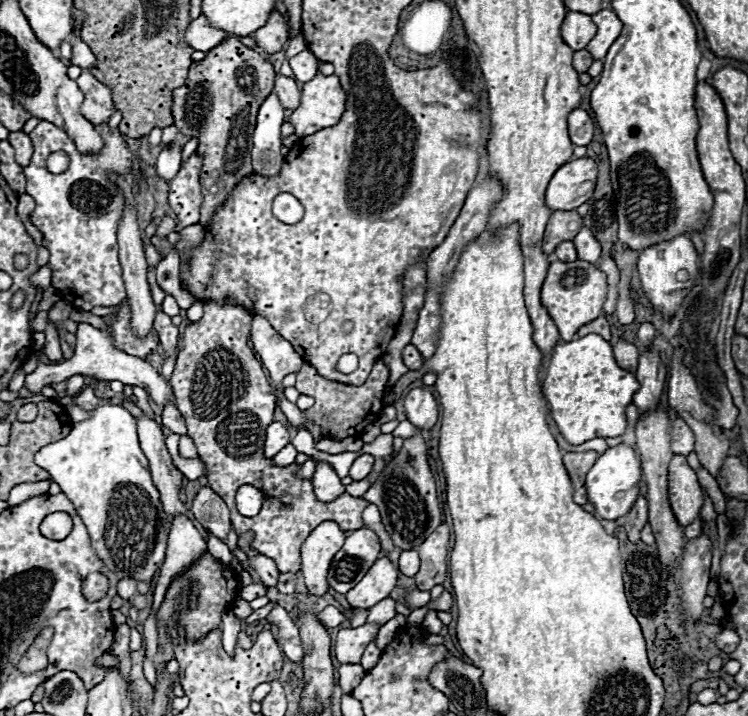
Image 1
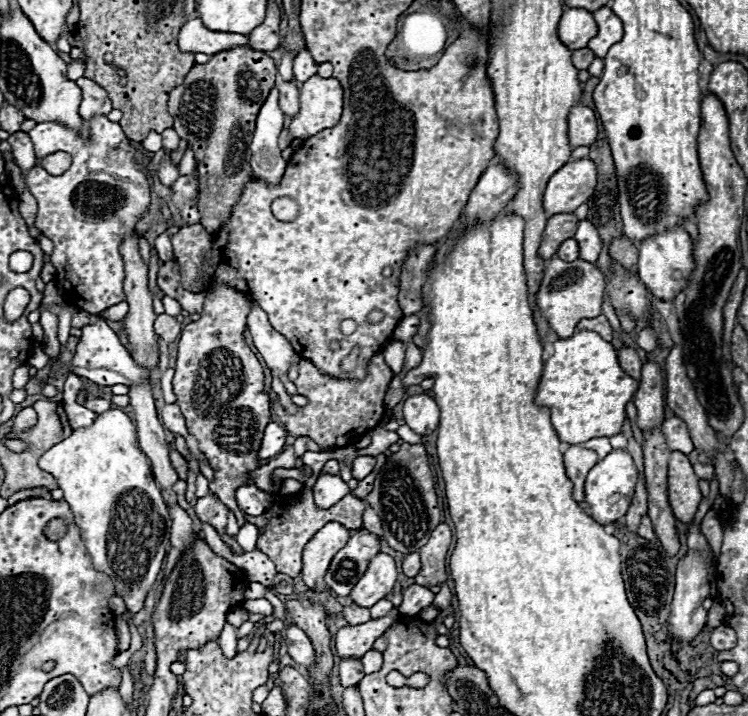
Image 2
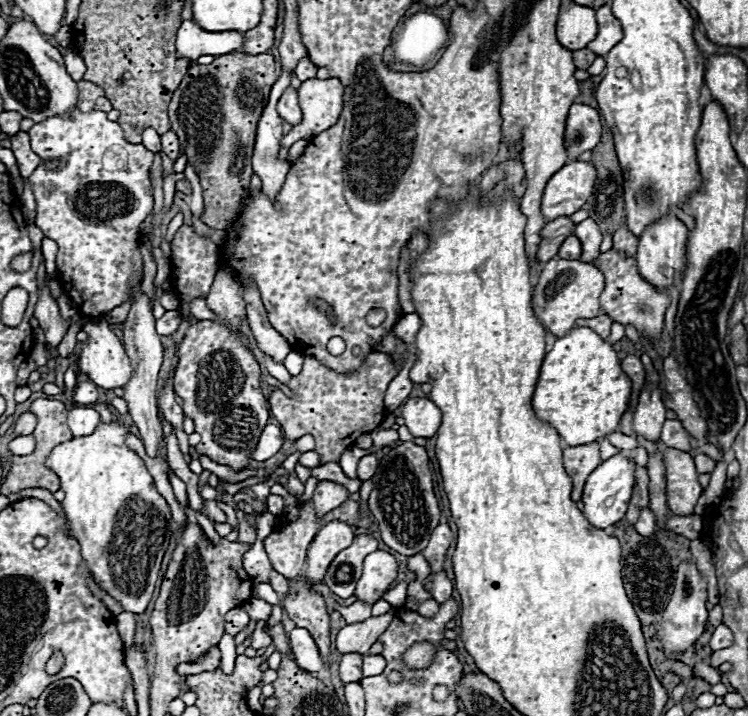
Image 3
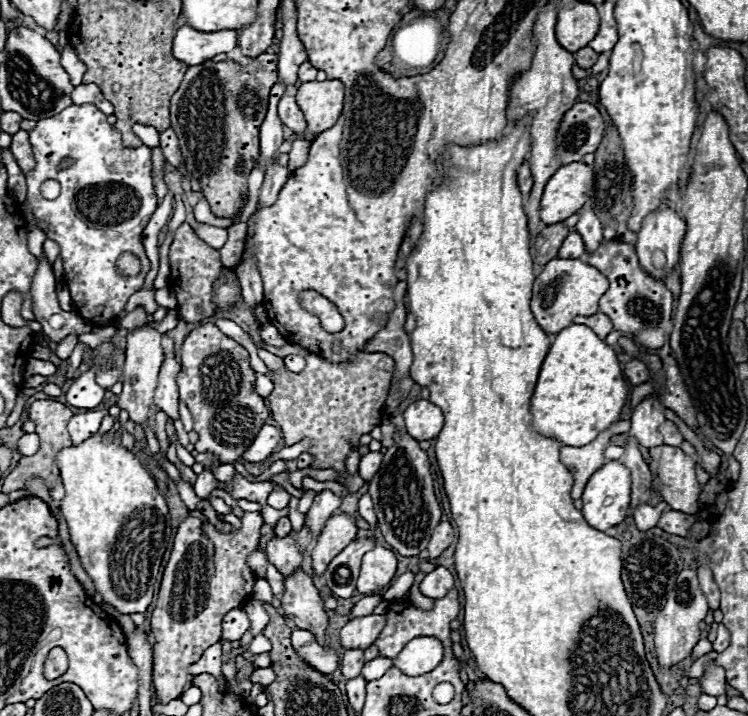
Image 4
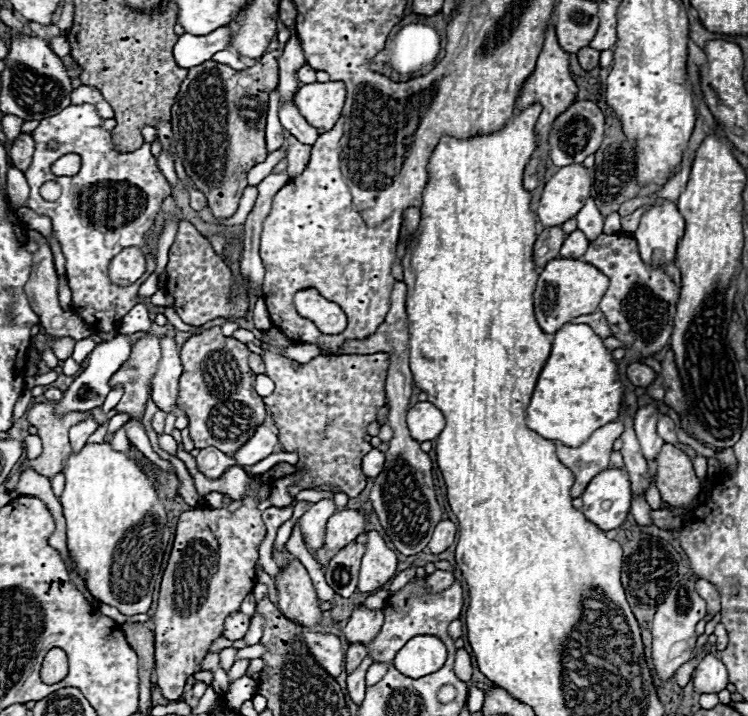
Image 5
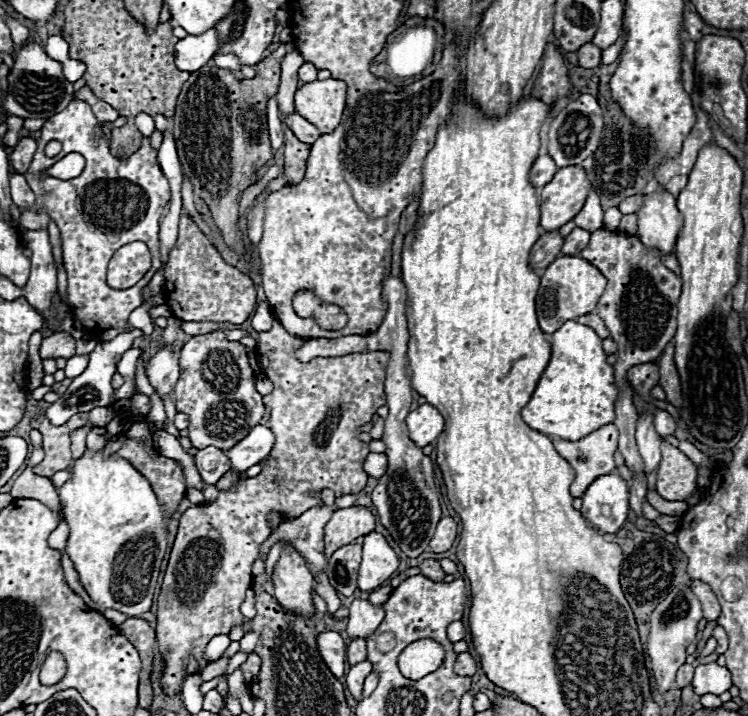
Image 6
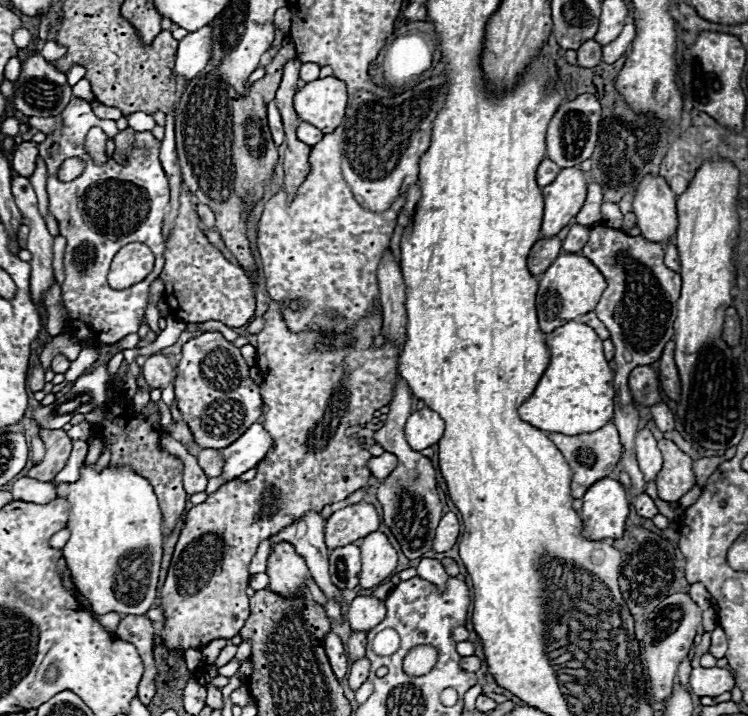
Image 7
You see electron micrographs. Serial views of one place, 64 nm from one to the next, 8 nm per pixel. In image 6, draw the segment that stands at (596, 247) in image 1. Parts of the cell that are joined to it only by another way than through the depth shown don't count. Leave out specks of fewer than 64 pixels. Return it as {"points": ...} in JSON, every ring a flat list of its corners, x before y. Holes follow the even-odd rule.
{"points":[[592,188,588,194,588,200,584,204,584,208,574,216,576,226,586,228,588,232,594,232,598,228,602,228,602,208,600,208,600,198,596,194,596,190]]}

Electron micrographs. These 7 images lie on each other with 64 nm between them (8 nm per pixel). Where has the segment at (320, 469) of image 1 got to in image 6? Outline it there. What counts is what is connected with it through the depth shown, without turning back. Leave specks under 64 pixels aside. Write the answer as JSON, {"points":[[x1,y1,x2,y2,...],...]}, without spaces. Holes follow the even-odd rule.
{"points":[[314,506,314,508,306,510,302,516,298,516,296,520,282,522,282,524,278,526,278,530,272,532,270,538,268,538,266,542,262,542,262,546,260,546,260,556,258,556,258,560,254,562,252,572,258,575,266,573,266,568,264,572,264,558,262,558,262,556,268,554,270,548,272,548,276,542,280,542,280,540,284,540,284,542,292,542,294,548,306,558,306,562,310,564,310,570,312,570,314,574,324,572,324,568,326,568,326,556,324,556,324,526,326,526,326,520,330,520,330,512,334,512,334,510,330,510,328,506]]}

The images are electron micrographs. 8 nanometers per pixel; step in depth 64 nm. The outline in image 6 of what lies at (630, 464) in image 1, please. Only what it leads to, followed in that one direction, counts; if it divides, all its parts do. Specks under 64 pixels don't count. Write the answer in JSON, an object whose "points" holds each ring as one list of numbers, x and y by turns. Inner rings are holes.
{"points":[[618,474,598,476,582,496,582,516,600,532,616,534,628,516,628,484]]}

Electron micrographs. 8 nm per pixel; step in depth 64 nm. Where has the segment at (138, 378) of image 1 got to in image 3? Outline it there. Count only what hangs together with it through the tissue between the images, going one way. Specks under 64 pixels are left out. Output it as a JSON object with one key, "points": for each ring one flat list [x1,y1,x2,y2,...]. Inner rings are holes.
{"points":[[102,318,84,326,90,340,82,346,78,368,96,386,112,390,124,386,130,380,130,360,120,344,120,338,110,330,110,324]]}

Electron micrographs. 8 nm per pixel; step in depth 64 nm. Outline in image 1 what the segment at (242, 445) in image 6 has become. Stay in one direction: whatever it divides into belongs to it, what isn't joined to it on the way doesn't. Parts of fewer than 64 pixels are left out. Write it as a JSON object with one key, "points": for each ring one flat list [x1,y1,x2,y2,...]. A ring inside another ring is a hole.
{"points":[[272,422,266,430,266,442,264,442,264,456,274,458,286,444,290,442,290,432,284,424]]}

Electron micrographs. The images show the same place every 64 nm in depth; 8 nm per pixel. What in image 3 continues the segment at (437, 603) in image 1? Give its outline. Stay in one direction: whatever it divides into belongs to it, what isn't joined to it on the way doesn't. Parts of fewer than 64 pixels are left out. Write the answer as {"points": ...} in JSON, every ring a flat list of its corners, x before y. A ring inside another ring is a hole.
{"points":[[444,570,432,574,432,576,424,582,424,588,426,588,426,592,430,592,430,596,432,596,436,602,448,600,448,598,452,596,452,582,450,582,450,578,446,576]]}

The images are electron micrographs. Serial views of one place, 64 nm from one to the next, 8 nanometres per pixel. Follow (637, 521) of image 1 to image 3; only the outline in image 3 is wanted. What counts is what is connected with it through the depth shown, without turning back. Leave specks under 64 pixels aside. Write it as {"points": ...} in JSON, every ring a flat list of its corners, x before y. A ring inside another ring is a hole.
{"points":[[636,466,636,484,634,484,634,492,632,492,632,500,626,512,626,518,634,524,638,518,638,512,642,508,648,506,648,470,644,466]]}

